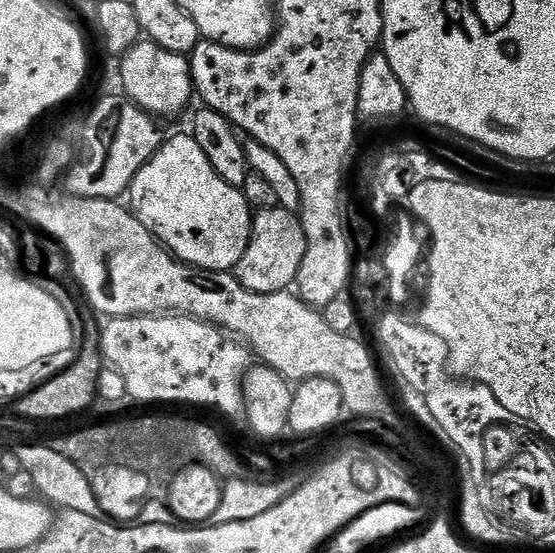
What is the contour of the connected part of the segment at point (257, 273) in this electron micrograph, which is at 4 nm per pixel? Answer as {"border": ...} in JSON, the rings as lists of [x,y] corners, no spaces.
{"border":[[[278,205],[268,210],[255,210],[251,220],[251,239],[243,254],[238,255],[239,262],[233,267],[235,279],[249,292],[261,292],[272,294],[282,290],[290,291],[299,281],[301,272],[301,260],[305,260],[307,241],[305,240],[305,228],[303,221],[299,219],[298,213],[294,210],[286,210],[284,206]]]}

